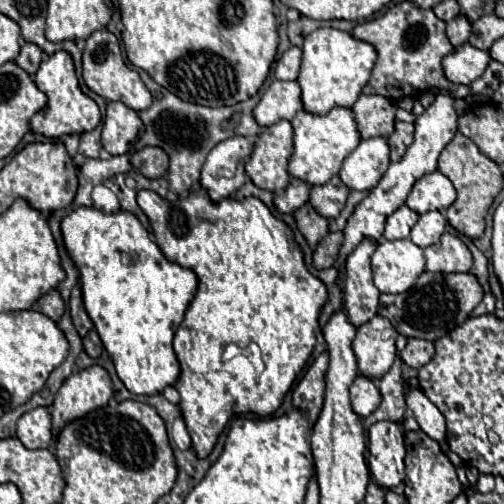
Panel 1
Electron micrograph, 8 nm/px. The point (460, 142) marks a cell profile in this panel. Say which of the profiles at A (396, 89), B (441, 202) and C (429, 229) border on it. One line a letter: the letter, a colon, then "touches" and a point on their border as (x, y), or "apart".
A: apart
B: touches (452, 185)
C: touches (445, 218)

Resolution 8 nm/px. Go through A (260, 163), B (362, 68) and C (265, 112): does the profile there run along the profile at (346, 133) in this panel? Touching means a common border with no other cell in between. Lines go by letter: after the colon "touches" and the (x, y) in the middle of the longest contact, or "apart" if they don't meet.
A: touches (292, 148)
B: touches (325, 113)
C: touches (296, 113)

